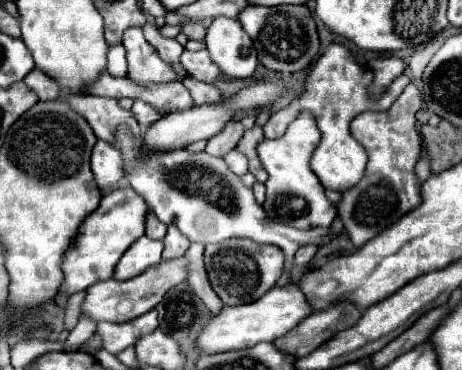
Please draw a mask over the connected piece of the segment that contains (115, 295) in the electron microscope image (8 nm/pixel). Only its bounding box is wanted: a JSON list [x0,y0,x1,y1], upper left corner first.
[81,257,189,323]

